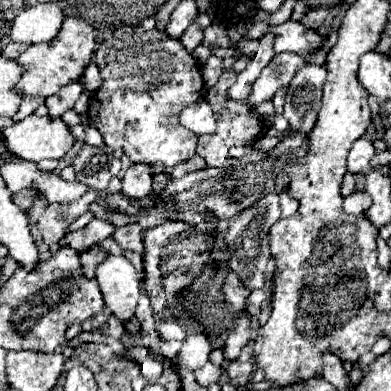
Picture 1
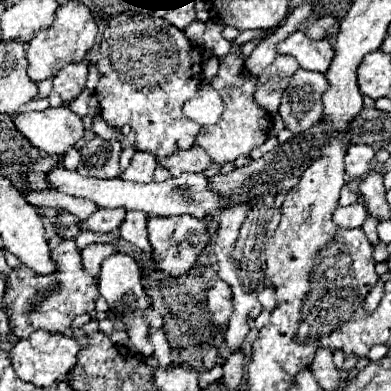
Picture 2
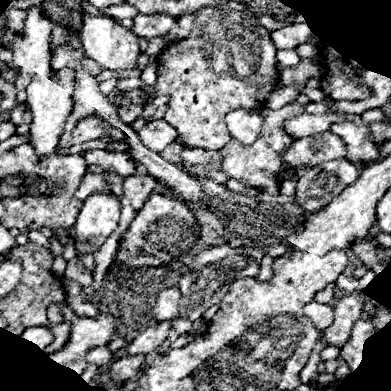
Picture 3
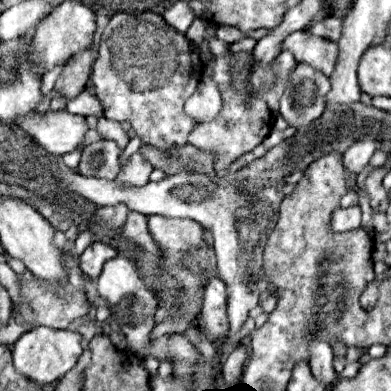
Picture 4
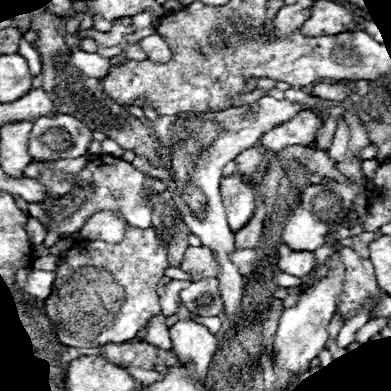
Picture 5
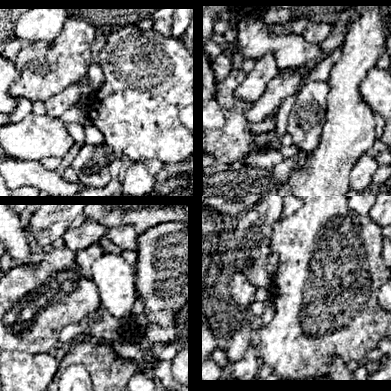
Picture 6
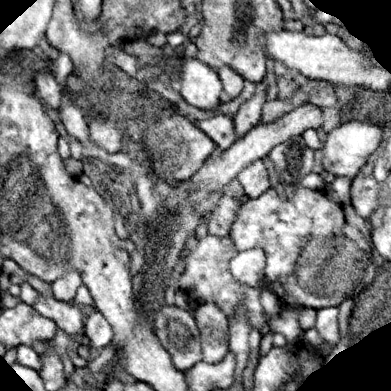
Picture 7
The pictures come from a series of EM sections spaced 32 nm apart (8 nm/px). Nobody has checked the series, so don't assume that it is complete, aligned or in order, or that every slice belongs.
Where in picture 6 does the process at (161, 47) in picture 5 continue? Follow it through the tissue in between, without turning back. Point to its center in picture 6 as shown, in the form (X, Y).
(361, 201)

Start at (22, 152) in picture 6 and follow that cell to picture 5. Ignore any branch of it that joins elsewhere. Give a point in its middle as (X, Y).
(196, 343)

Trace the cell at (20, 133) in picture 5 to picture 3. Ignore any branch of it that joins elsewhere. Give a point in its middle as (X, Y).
(363, 150)

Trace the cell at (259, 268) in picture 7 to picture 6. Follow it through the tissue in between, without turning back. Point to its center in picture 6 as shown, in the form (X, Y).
(207, 114)

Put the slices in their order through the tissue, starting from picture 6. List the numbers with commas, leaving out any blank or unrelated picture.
6, 1, 3, 7, 2, 4, 5

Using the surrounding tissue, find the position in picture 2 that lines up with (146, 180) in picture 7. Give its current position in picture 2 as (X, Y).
(222, 240)

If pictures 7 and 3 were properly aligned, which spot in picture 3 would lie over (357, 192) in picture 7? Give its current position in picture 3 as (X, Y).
(154, 30)

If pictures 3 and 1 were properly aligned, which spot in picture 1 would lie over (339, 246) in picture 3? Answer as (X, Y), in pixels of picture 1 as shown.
(355, 135)

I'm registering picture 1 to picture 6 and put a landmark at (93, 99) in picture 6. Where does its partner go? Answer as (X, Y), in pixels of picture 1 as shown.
(93, 100)

